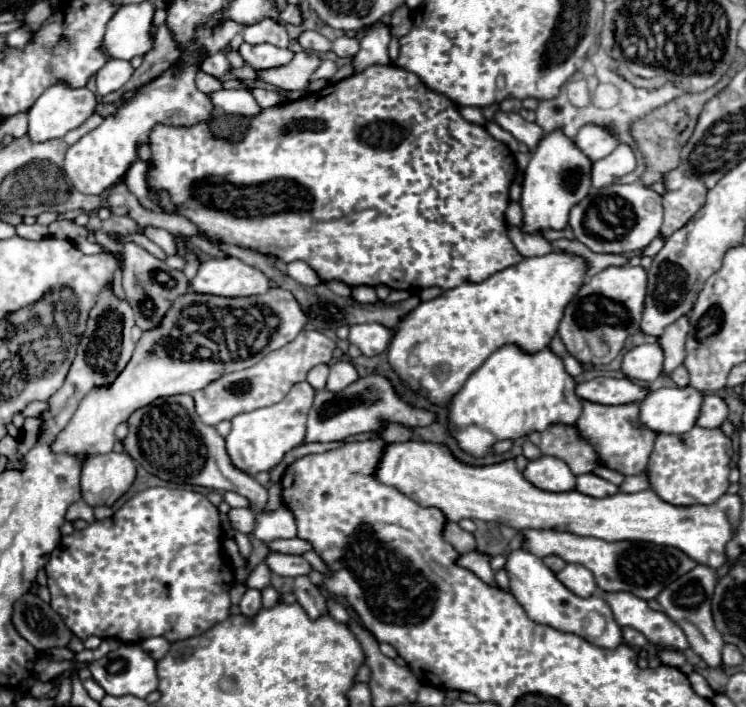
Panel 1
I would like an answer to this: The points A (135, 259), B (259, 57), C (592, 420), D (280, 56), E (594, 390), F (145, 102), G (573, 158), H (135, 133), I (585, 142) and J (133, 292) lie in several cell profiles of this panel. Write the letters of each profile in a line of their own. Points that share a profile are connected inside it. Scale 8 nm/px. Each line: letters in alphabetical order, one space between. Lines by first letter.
A J
B D
C
E
F H
G
I

